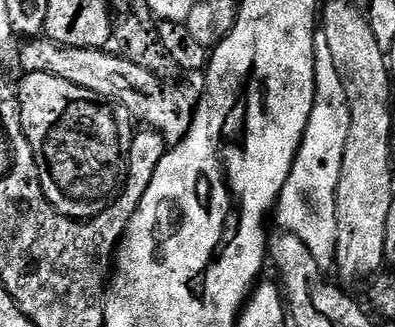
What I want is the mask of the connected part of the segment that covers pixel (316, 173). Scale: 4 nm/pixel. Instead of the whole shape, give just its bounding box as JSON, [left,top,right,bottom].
[275,37,351,272]

